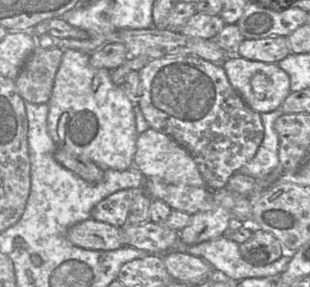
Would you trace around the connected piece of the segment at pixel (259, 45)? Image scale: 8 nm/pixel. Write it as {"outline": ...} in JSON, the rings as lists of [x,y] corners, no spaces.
{"outline":[[[270,36],[262,39],[244,39],[237,54],[245,59],[278,63],[291,53],[287,37]]]}

